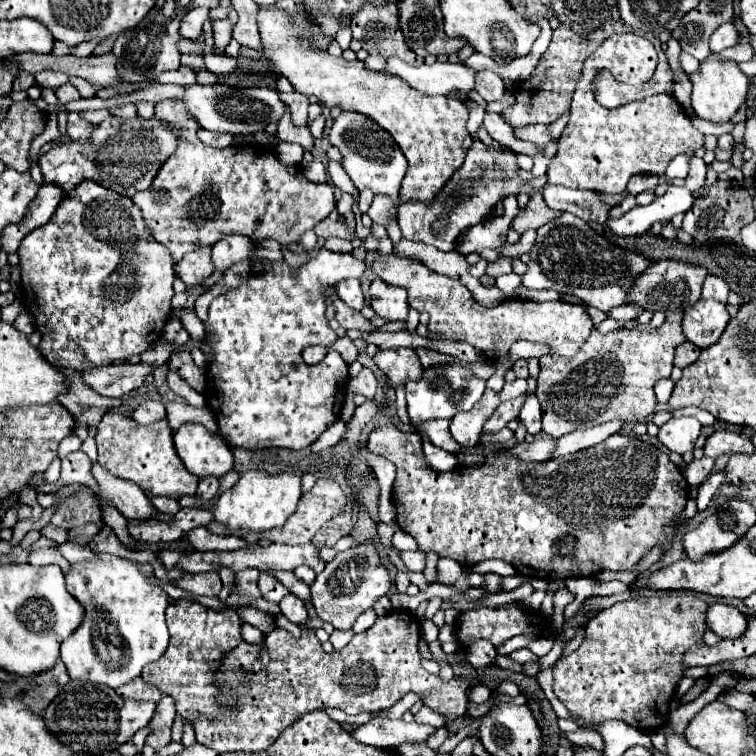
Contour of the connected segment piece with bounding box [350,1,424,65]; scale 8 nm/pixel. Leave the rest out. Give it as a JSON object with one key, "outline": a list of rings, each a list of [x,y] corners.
{"outline":[[[388,1],[384,5],[366,3],[352,17],[352,39],[362,41],[370,55],[378,57],[400,57],[410,65],[422,65],[424,59],[418,57],[408,45],[400,31],[398,17],[400,3]]]}

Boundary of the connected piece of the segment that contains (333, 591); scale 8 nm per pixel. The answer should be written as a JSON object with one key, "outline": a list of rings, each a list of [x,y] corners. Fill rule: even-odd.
{"outline":[[[362,543],[354,549],[342,551],[330,563],[326,563],[324,571],[316,577],[312,589],[312,605],[322,621],[334,625],[334,629],[350,631],[354,621],[374,605],[374,601],[386,595],[392,587],[390,575],[382,565],[378,551],[372,543]]]}

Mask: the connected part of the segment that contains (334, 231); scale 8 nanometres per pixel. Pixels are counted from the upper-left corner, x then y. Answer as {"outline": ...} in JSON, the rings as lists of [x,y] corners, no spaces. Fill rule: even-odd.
{"outline":[[[330,219],[320,221],[320,223],[314,227],[314,231],[316,231],[316,235],[318,235],[318,245],[322,245],[324,239],[328,239],[328,237],[332,237],[332,235],[344,237],[344,239],[354,239],[354,237],[356,237],[356,235],[350,235],[350,233],[346,231],[346,223],[342,223],[342,221],[330,221]]]}

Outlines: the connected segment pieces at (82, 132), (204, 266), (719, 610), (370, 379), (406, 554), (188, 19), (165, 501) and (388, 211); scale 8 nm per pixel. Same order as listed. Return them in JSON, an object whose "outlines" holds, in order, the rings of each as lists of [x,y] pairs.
{"outlines":[[[[68,113],[66,131],[70,139],[86,139],[86,135],[90,135],[90,123],[84,121],[78,113]]],[[[200,245],[198,249],[186,253],[180,263],[176,263],[176,273],[186,285],[198,285],[214,273],[210,251],[212,245]]],[[[714,603],[714,605],[708,605],[706,625],[718,637],[730,637],[732,639],[734,635],[742,635],[742,631],[746,629],[746,619],[734,605]]],[[[364,367],[358,377],[352,377],[348,381],[348,391],[362,393],[366,399],[372,399],[374,393],[376,393],[376,377],[374,377],[374,373],[368,367]]],[[[402,551],[400,559],[404,561],[404,565],[406,565],[408,571],[420,571],[420,573],[424,571],[426,555],[422,551]]],[[[198,7],[198,9],[192,9],[184,19],[182,19],[182,25],[180,25],[180,35],[190,39],[190,41],[198,41],[204,33],[204,23],[206,19],[210,17],[210,9],[204,9],[204,7]]],[[[151,497],[151,502],[159,512],[175,515],[181,506],[177,500],[168,497]]],[[[376,195],[370,209],[368,209],[368,215],[374,223],[386,223],[388,217],[396,217],[396,205],[392,205],[388,199],[382,199],[382,195]]]]}

